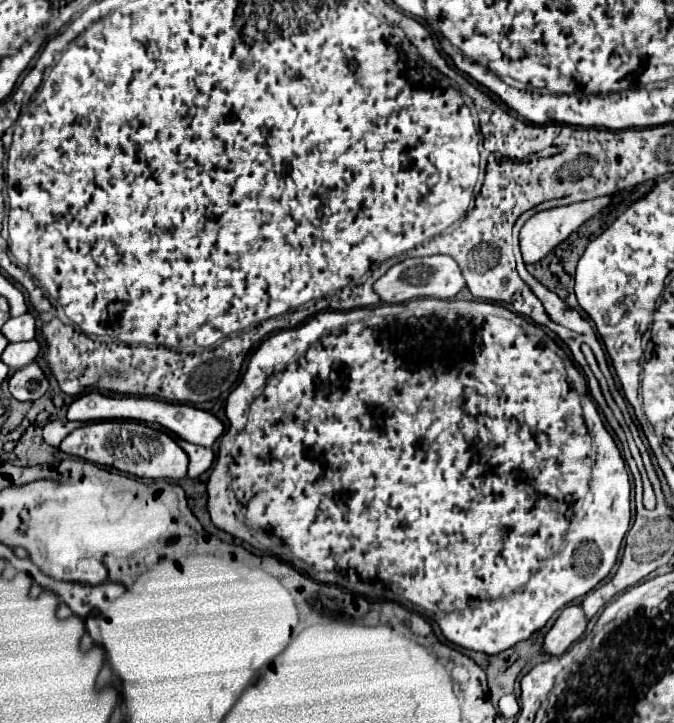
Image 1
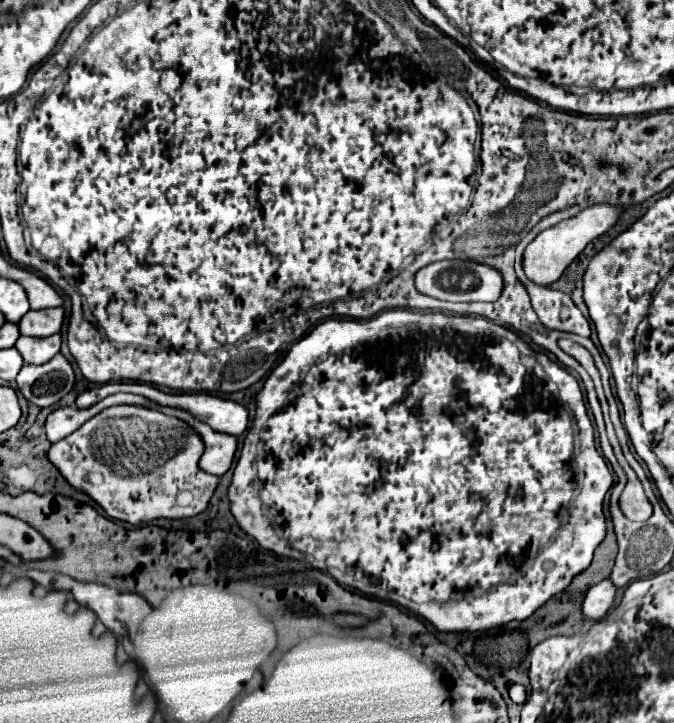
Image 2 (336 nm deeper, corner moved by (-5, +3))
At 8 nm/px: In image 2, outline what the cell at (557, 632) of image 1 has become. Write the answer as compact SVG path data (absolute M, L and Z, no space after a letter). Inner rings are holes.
M602 580L600 584L592 586L590 592L586 594L584 598L584 606L582 606L582 612L584 616L588 618L602 618L614 604L614 596L616 596L616 586L612 584L612 580Z

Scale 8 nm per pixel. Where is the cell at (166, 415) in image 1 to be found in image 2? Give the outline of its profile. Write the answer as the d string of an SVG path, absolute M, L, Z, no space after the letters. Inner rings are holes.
M112 382L112 384L104 384L104 386L94 386L86 392L82 392L78 398L76 398L76 406L78 408L90 408L94 406L96 402L104 400L106 396L110 394L116 394L116 392L130 392L130 394L142 394L158 404L164 404L164 406L180 406L180 408L186 408L190 410L192 414L196 414L198 418L202 418L204 422L208 422L214 430L218 432L228 432L228 434L234 434L234 436L240 436L246 428L248 428L248 408L244 408L242 404L234 402L234 400L226 400L226 398L220 398L220 396L212 396L212 394L176 394L176 392L162 392L150 384L138 384L138 382Z

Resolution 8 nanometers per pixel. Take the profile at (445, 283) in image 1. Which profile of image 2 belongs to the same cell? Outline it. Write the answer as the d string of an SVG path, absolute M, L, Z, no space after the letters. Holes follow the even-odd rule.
M442 260L424 266L416 276L416 286L422 294L450 302L496 302L504 290L500 272L492 266L472 260Z

